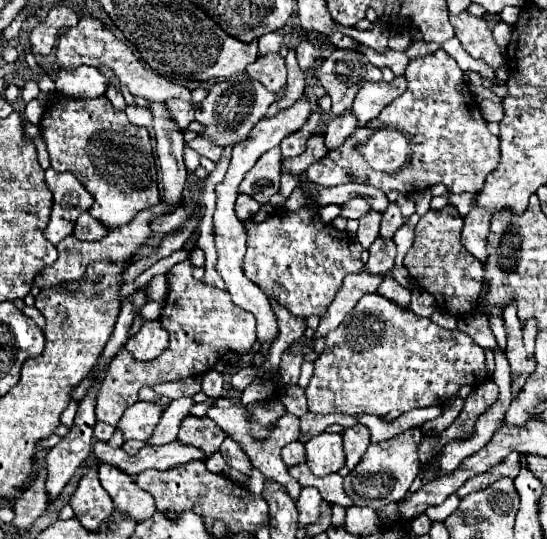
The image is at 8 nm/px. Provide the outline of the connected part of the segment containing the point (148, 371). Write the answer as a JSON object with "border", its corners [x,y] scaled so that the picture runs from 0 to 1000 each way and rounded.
{"border":[[[347,484],[318,492],[307,506],[307,551],[296,573],[293,599],[311,622],[311,644],[278,670],[249,670],[230,647],[223,647],[194,688],[176,737],[176,777],[216,788],[227,759],[252,744],[252,722],[303,707],[325,707],[351,696],[380,692],[413,655],[457,655],[468,633],[468,596],[461,581],[424,566],[413,540],[384,532],[351,514]]]}

